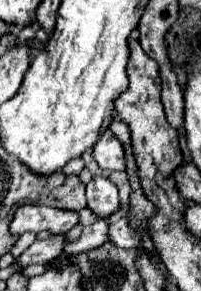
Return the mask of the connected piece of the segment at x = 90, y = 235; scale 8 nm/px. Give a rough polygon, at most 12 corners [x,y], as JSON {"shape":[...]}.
{"shape":[[99,219],[63,253],[83,253],[107,243],[109,219]]}

